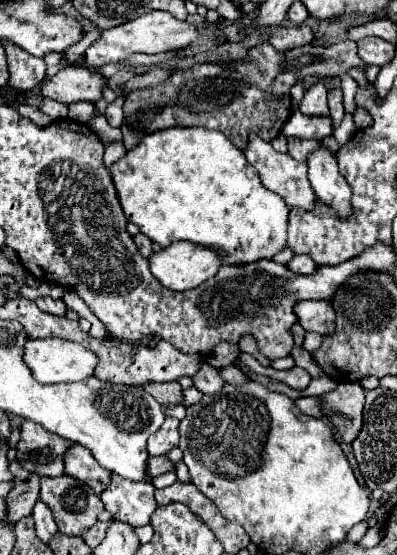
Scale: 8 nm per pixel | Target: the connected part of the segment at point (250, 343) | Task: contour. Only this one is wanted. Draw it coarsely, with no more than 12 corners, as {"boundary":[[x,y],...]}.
{"boundary":[[251,334],[238,342],[241,352],[252,355],[261,365],[270,366],[270,360],[258,350]]}

